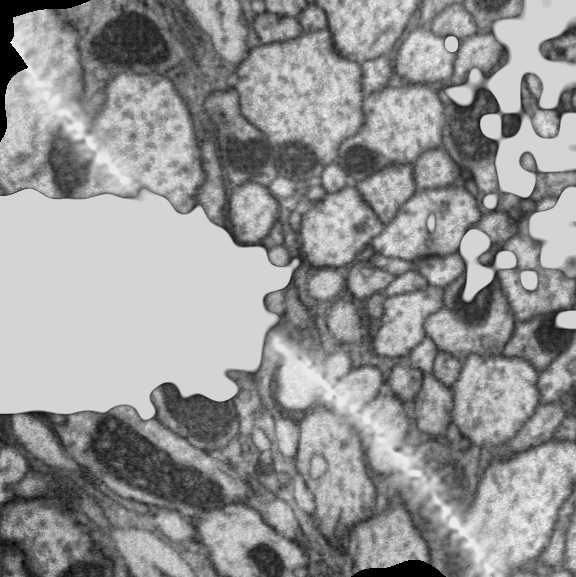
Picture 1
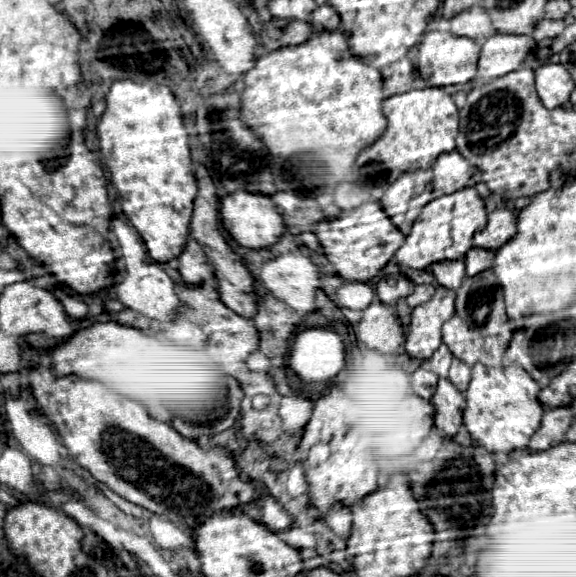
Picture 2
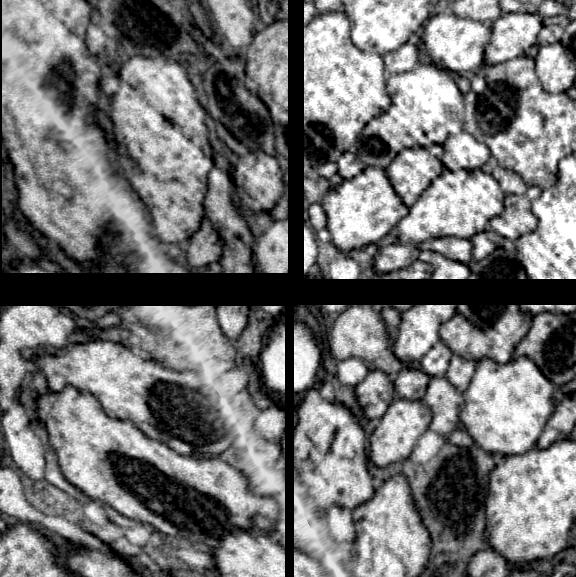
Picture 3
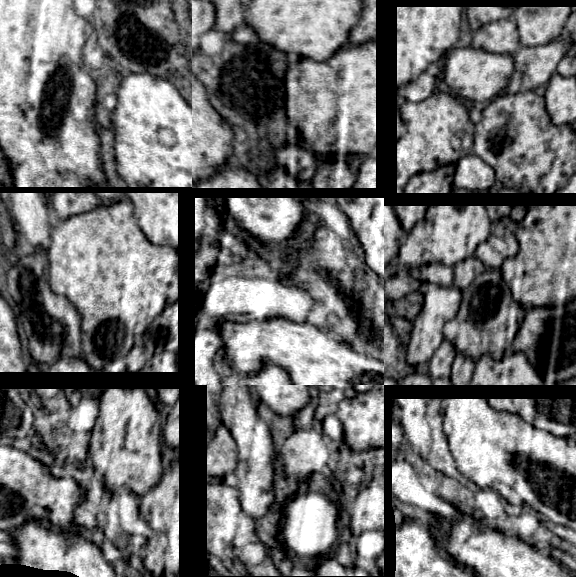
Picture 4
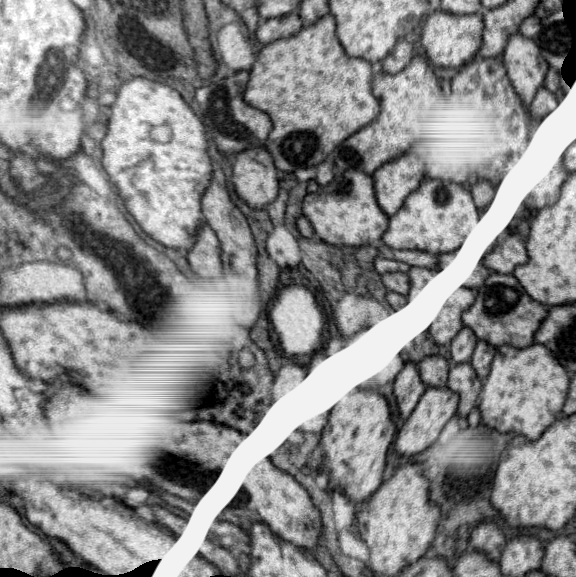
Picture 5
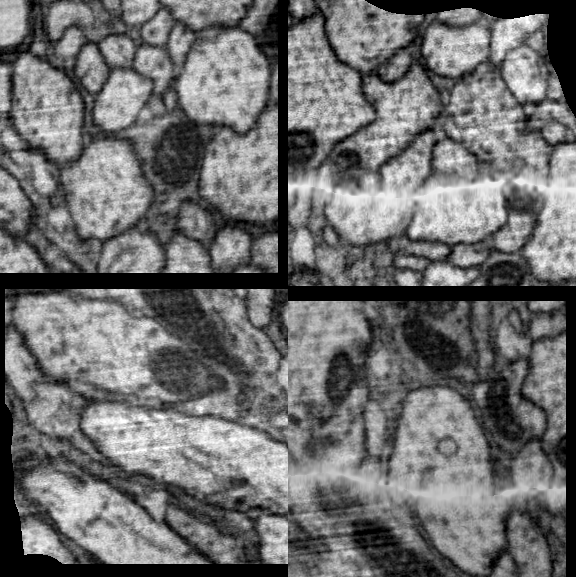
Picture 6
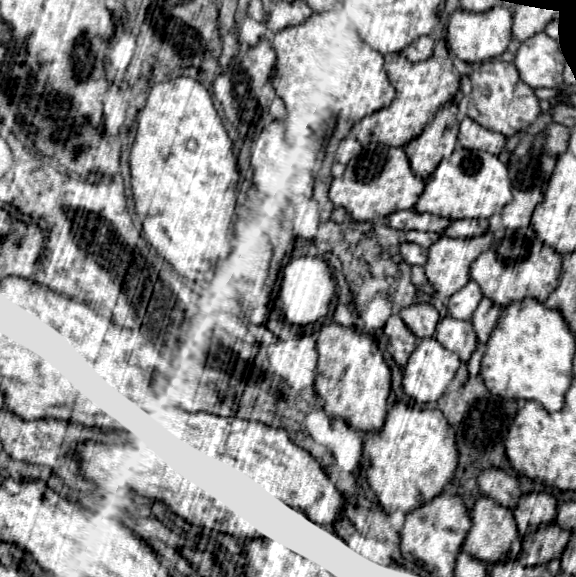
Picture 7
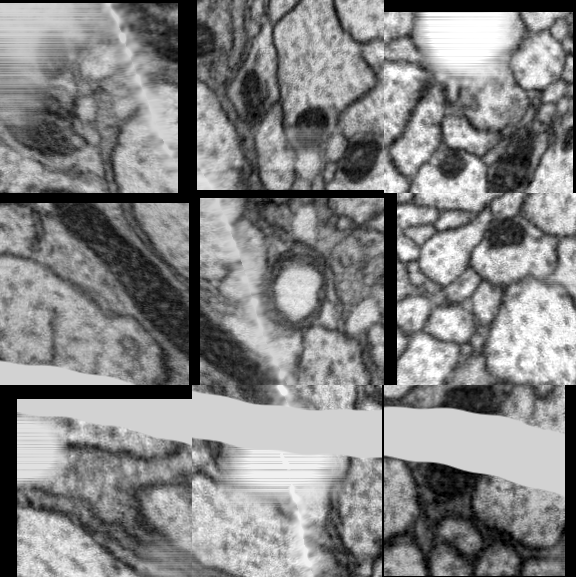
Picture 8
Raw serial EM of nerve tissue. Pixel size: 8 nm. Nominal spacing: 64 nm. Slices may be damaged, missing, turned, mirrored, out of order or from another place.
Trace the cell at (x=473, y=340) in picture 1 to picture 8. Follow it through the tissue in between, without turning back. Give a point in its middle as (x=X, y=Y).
(x=514, y=248)

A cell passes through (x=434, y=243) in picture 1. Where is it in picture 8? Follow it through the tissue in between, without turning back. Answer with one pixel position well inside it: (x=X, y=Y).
(x=452, y=186)

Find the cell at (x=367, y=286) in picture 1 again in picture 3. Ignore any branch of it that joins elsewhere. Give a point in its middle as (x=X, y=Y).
(x=394, y=257)

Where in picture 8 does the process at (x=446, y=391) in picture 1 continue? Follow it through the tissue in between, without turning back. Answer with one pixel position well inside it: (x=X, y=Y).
(x=453, y=323)

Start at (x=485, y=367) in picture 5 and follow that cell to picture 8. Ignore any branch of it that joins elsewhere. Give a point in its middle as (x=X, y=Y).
(x=486, y=301)

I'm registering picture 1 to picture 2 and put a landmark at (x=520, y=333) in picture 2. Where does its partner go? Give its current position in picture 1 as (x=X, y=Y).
(x=526, y=319)

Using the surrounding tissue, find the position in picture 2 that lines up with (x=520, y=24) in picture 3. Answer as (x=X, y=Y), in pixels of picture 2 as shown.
(x=517, y=40)

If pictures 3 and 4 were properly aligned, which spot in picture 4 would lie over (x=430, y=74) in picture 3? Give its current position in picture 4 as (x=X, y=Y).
(x=442, y=105)

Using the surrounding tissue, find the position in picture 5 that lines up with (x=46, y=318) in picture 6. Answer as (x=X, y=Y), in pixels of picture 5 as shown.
(x=20, y=322)

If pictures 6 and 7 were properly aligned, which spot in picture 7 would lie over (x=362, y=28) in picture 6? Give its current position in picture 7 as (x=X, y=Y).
(x=383, y=9)

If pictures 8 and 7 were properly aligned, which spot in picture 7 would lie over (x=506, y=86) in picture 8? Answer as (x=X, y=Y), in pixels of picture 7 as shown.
(x=511, y=85)

